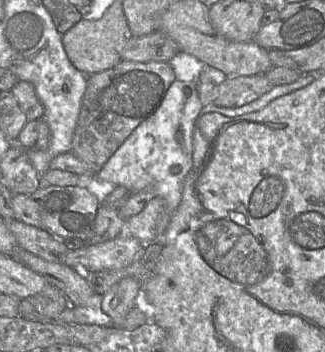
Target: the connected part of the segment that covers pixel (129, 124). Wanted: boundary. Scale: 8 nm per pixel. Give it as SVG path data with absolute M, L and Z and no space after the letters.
M121 60L114 67L87 76L71 152L97 175L134 129L160 107L170 85L176 80L169 62Z

